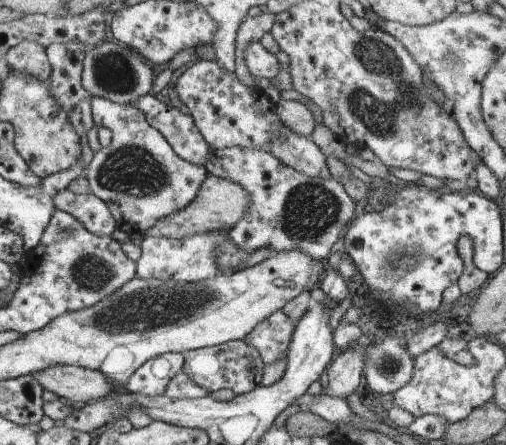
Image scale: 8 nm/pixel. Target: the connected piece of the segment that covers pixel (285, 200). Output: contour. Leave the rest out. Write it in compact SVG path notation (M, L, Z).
M213 148L207 154L205 169L212 176L229 178L235 183L240 183L247 191L250 206L245 215L228 231L230 239L240 247L240 250L254 252L261 247L270 247L273 254L283 253L287 250L301 250L313 259L326 261L331 247L344 235L345 227L355 217L354 199L349 197L344 185L335 178L321 176L306 176L299 173L284 163L281 163L273 154L265 150L253 148Z

